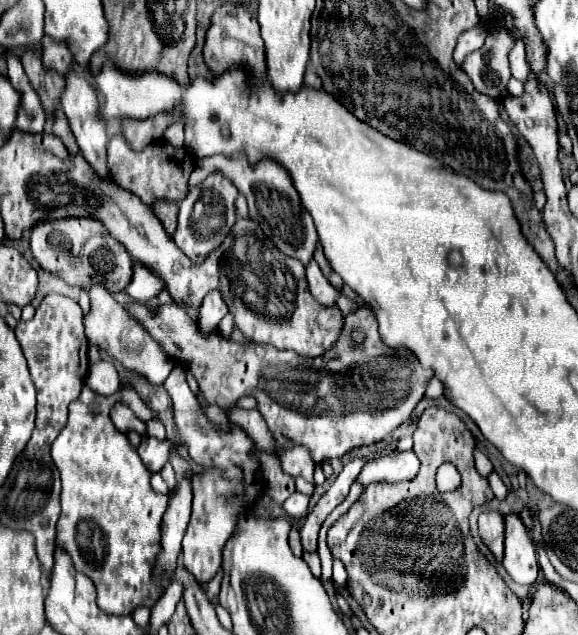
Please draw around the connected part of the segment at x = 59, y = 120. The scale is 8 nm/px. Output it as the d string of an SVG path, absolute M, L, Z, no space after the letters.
M56 108L56 112L54 112L54 126L52 126L52 134L56 134L56 136L64 142L64 146L66 146L68 150L70 150L70 146L72 146L72 154L76 154L78 146L76 146L74 134L72 134L72 130L70 130L70 126L68 126L66 114L64 114L60 108Z

